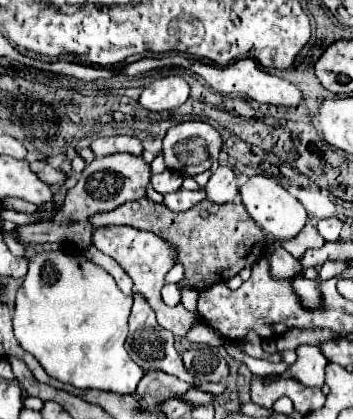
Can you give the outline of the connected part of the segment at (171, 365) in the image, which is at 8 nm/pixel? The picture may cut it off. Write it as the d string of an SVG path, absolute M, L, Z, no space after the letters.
M134 295L134 307L132 307L132 315L130 315L130 335L126 339L126 351L144 371L160 369L164 373L176 375L178 379L186 381L190 387L198 387L200 385L198 379L194 379L186 371L186 367L182 365L180 353L174 349L174 335L170 335L170 331L166 331L164 327L158 325L152 307L146 303L146 299L142 295Z

